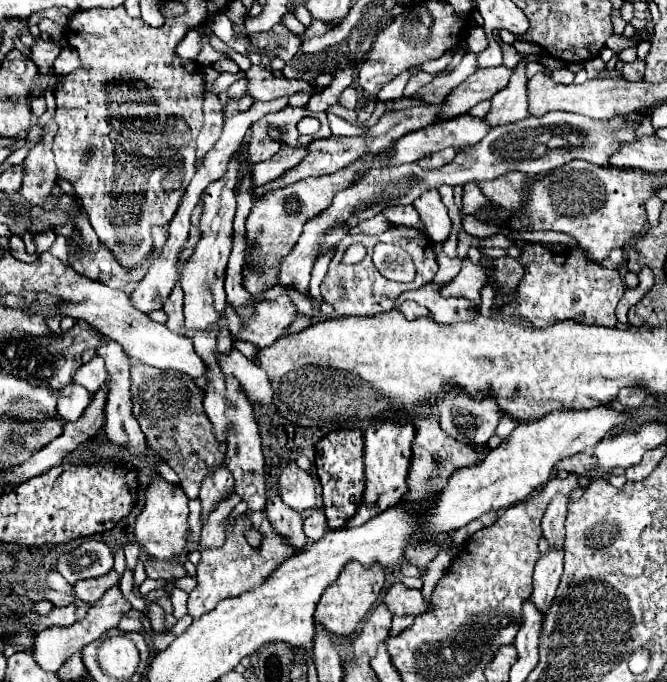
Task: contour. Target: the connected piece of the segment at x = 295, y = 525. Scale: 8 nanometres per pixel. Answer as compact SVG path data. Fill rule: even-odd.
M276 491L276 493L272 493L268 497L264 511L266 511L272 527L276 527L276 531L280 531L280 535L288 537L300 549L304 549L308 545L308 537L302 531L302 517L300 517L300 513L296 509L288 507L282 501L280 491Z

